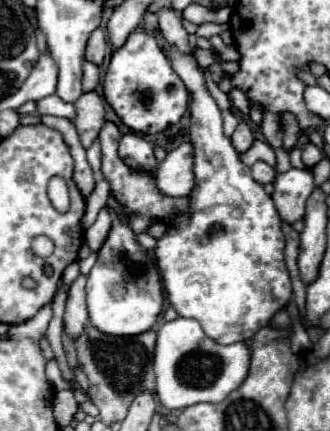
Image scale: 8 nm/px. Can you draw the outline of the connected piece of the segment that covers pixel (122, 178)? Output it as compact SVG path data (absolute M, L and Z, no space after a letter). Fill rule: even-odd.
M105 121L101 133L99 133L99 141L101 141L101 149L103 149L103 175L105 179L111 183L111 191L115 193L117 201L127 207L131 213L145 213L151 219L165 219L169 213L183 213L187 211L189 205L189 197L183 199L171 199L161 195L155 189L155 177L149 173L139 173L129 169L117 155L117 145L119 145L119 129L113 121Z

